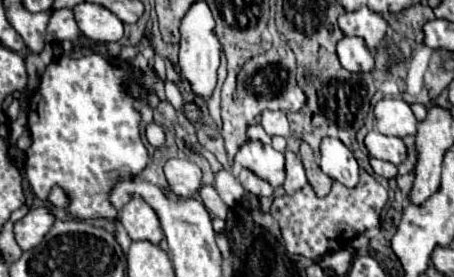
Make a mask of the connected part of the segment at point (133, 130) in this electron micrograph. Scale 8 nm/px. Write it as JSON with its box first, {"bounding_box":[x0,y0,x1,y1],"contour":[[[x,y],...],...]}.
{"bounding_box":[24,53,148,223],"contour":[[[92,53],[80,59],[62,57],[60,61],[50,63],[32,97],[28,115],[32,145],[26,151],[24,171],[42,171],[42,179],[48,179],[50,185],[60,185],[72,199],[68,205],[72,219],[106,219],[116,223],[118,209],[108,201],[112,187],[118,181],[126,181],[142,173],[148,165],[148,151],[140,139],[140,113],[134,109],[138,99],[128,95],[122,87],[128,87],[128,73],[112,67],[104,57]]]}

